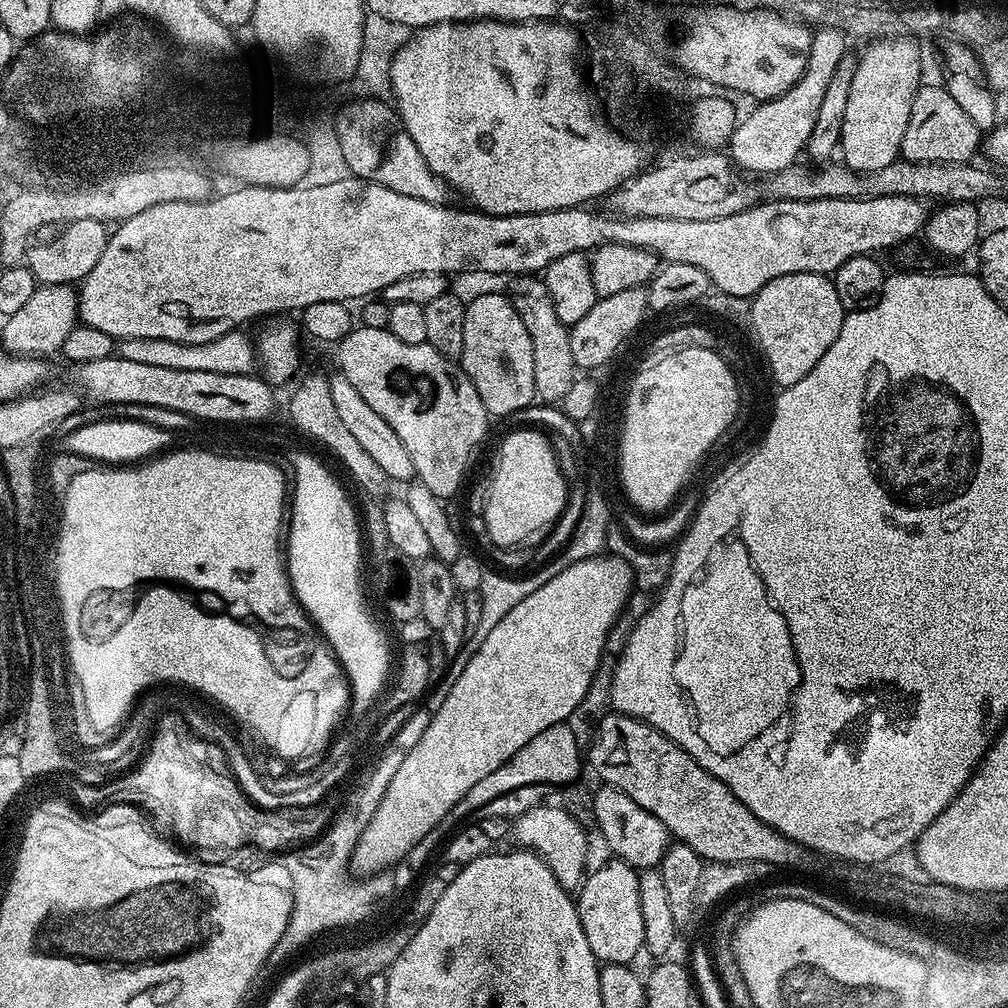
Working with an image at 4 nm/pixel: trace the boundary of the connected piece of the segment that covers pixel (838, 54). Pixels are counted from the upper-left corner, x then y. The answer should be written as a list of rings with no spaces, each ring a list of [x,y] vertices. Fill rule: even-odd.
[[[827,24],[815,29],[803,78],[786,93],[772,100],[757,103],[754,106],[756,108],[745,119],[743,117],[732,132],[728,152],[739,169],[765,176],[786,169],[797,161],[799,157],[797,155],[803,153],[813,133],[820,106],[836,65],[848,52],[846,42],[847,37],[839,27]],[[820,52],[824,52],[824,60],[816,60]]]

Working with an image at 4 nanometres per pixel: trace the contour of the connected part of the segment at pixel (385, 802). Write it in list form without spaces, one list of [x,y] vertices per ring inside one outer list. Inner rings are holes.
[[[601,554],[576,561],[572,565],[566,565],[560,574],[550,578],[545,585],[535,590],[534,594],[530,594],[528,598],[522,599],[522,602],[518,602],[513,609],[510,609],[506,616],[498,622],[494,630],[487,635],[486,640],[481,644],[475,645],[473,652],[476,653],[465,662],[464,669],[456,676],[456,681],[449,688],[446,688],[442,706],[433,711],[430,726],[426,726],[426,732],[422,734],[422,738],[418,740],[418,744],[409,752],[401,755],[396,765],[394,778],[390,778],[390,786],[386,786],[386,794],[382,798],[382,802],[378,806],[374,818],[370,818],[366,830],[362,830],[362,834],[356,843],[356,849],[352,852],[350,864],[355,871],[357,868],[358,871],[362,872],[360,874],[380,874],[388,870],[386,868],[390,867],[391,864],[398,862],[400,864],[413,846],[426,837],[428,831],[436,825],[440,825],[442,820],[446,818],[447,812],[463,798],[463,795],[476,782],[481,782],[482,778],[488,774],[493,774],[494,770],[498,770],[498,766],[502,766],[515,752],[522,750],[526,746],[526,742],[530,742],[530,738],[542,734],[542,730],[546,730],[550,726],[565,723],[571,717],[575,707],[586,696],[586,692],[596,676],[600,658],[606,652],[604,643],[608,640],[608,631],[615,626],[616,619],[619,618],[620,611],[623,610],[624,603],[627,602],[628,595],[632,592],[632,580],[634,581],[632,567],[620,556]]]

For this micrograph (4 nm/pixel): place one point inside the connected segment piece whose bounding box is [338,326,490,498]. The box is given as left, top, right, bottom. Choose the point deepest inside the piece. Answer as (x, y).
(426, 397)

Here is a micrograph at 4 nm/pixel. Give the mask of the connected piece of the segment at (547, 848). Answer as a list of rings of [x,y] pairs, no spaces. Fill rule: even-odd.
[[[545,802],[539,804],[534,810],[526,810],[526,814],[514,821],[514,839],[521,849],[536,853],[550,866],[554,878],[564,888],[579,889],[586,875],[586,846],[588,845],[588,832],[585,825],[575,820],[566,809],[553,806]]]

